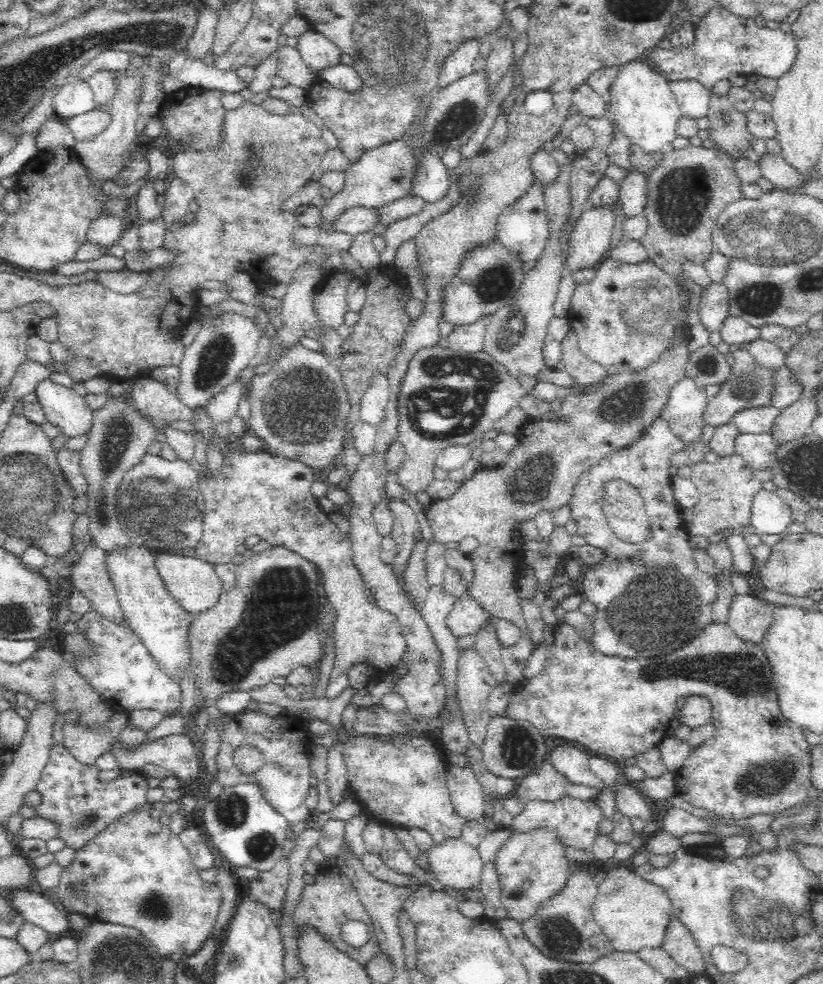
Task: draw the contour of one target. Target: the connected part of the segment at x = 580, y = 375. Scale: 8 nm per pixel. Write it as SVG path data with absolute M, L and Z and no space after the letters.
M572 329L562 340L561 348L563 356L560 366L572 376L577 384L584 387L591 386L607 377L608 374L603 366L587 360L580 353L580 348L577 348L577 334Z

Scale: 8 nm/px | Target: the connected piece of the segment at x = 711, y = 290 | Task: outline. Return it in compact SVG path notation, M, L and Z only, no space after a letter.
M712 283L702 290L702 298L698 304L698 316L704 326L710 330L720 330L729 315L730 295L724 283Z

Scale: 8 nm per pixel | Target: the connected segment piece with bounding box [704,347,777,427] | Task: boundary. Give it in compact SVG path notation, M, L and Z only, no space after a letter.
M740 348L730 353L731 371L728 379L720 383L720 392L707 401L704 420L706 425L715 427L728 424L740 410L748 408L764 408L772 405L774 394L774 371L777 368L768 368L760 365L753 355L745 348Z

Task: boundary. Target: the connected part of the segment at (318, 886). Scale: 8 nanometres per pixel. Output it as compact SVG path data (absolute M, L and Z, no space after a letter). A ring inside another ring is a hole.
M334 865L331 870L326 872L320 872L314 876L315 881L312 884L305 884L302 888L302 898L300 902L296 904L296 914L294 914L294 923L296 927L302 923L313 924L314 927L318 927L324 936L328 937L332 944L338 948L338 950L346 953L352 959L356 959L363 965L366 964L367 960L379 950L379 940L375 935L372 919L366 912L365 906L359 899L357 890L351 882L351 880L339 869L338 866ZM349 920L362 920L370 928L370 938L364 946L360 948L354 948L349 944L346 944L340 936L340 928L345 922Z

